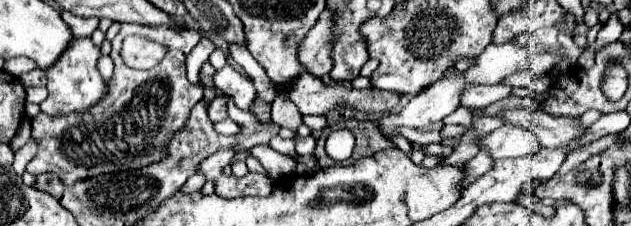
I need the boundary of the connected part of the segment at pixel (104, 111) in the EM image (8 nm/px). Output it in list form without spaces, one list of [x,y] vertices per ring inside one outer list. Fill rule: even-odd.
[[[120,23],[120,31],[112,41],[114,77],[108,83],[108,97],[86,113],[70,113],[64,117],[52,117],[40,113],[32,119],[32,139],[38,143],[38,153],[26,165],[26,171],[40,175],[52,171],[60,175],[66,185],[80,179],[90,179],[102,173],[116,173],[126,169],[138,169],[160,161],[164,145],[184,127],[190,109],[200,101],[200,87],[190,85],[186,79],[186,55],[201,39],[193,29],[152,29],[146,25]],[[126,35],[142,35],[150,41],[158,41],[168,47],[160,65],[148,71],[136,71],[122,61],[120,49]]]

